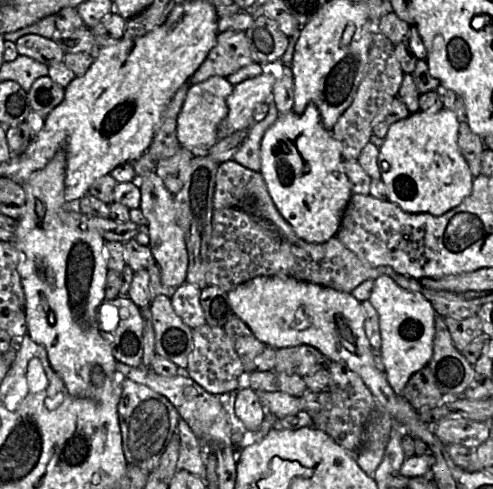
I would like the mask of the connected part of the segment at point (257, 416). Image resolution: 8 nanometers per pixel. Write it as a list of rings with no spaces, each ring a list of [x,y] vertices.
[[[242,385],[235,393],[233,404],[235,418],[243,425],[245,432],[255,432],[264,419],[264,409],[257,393]]]

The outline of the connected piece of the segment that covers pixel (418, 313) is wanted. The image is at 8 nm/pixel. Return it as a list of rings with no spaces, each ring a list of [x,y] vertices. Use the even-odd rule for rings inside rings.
[[[386,275],[374,279],[368,300],[379,316],[380,352],[386,380],[401,395],[411,375],[428,365],[433,355],[436,312],[421,294],[402,288]]]

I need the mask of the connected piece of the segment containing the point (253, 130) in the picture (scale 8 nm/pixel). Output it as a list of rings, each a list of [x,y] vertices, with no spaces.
[[[272,93],[266,102],[269,105],[267,116],[248,130],[245,141],[232,158],[234,162],[255,172],[261,169],[260,146],[263,135],[279,116]]]

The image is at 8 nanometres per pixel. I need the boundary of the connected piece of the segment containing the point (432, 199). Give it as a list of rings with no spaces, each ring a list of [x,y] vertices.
[[[445,107],[436,113],[419,110],[390,126],[377,159],[390,202],[407,213],[440,216],[471,194],[474,176],[459,150],[459,127],[455,113]]]

